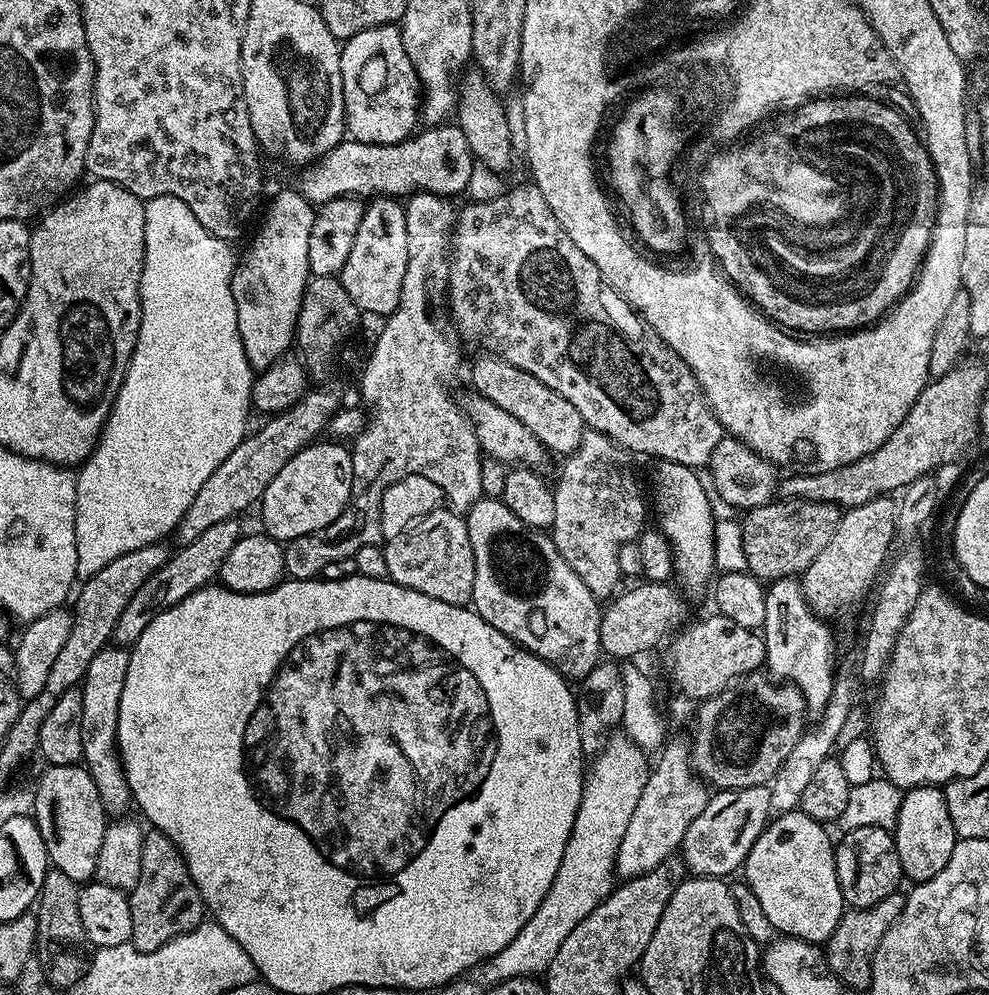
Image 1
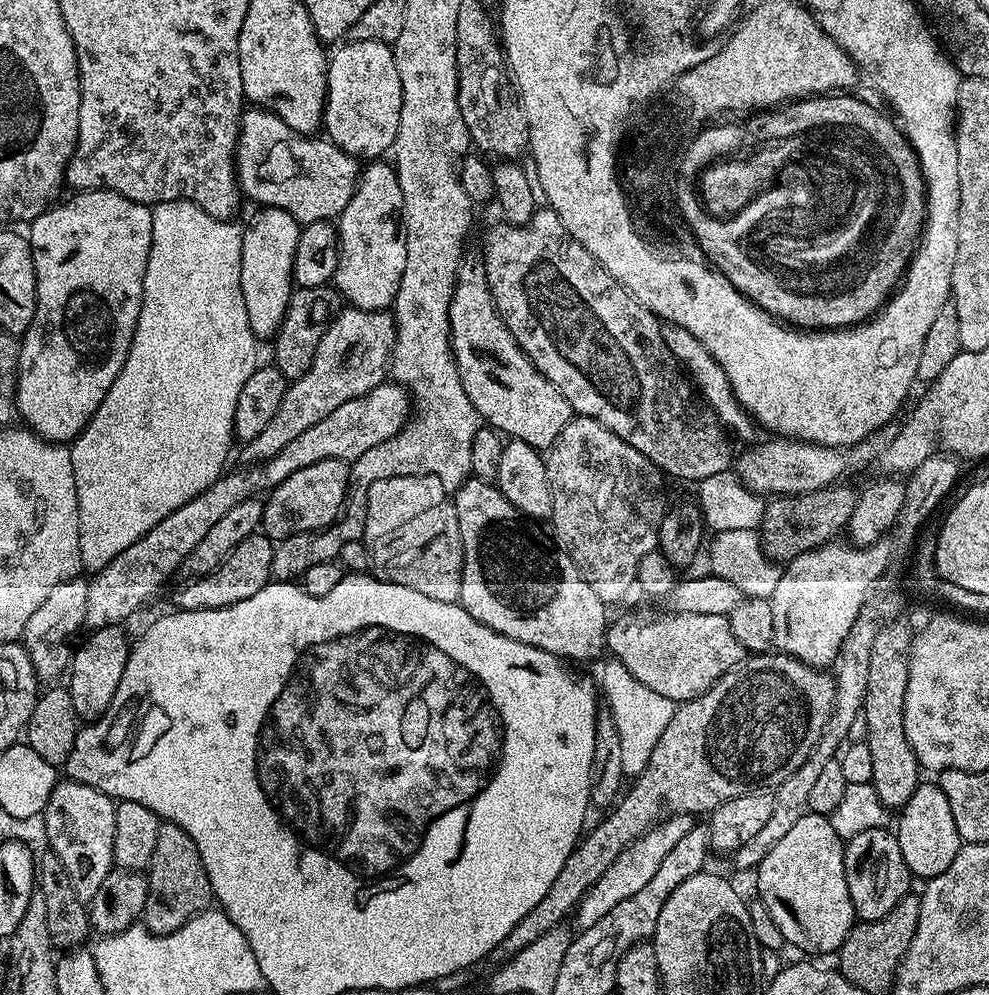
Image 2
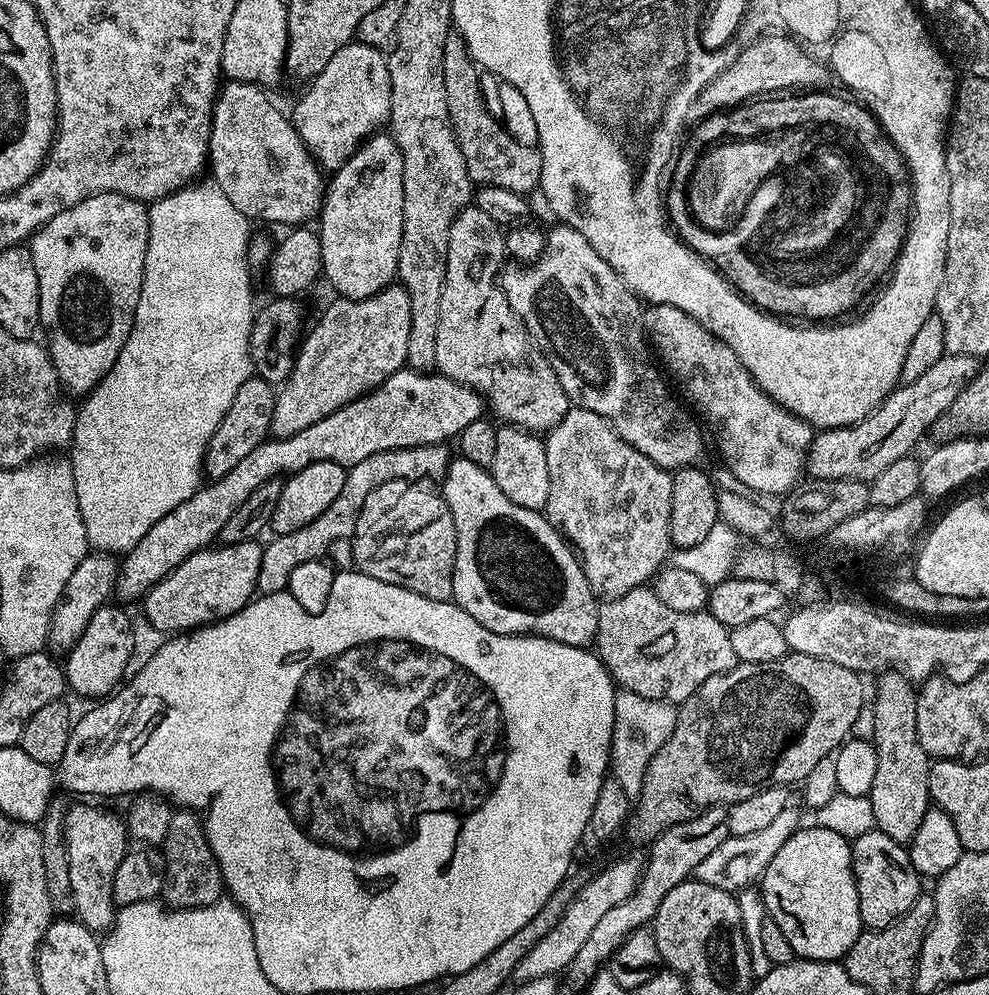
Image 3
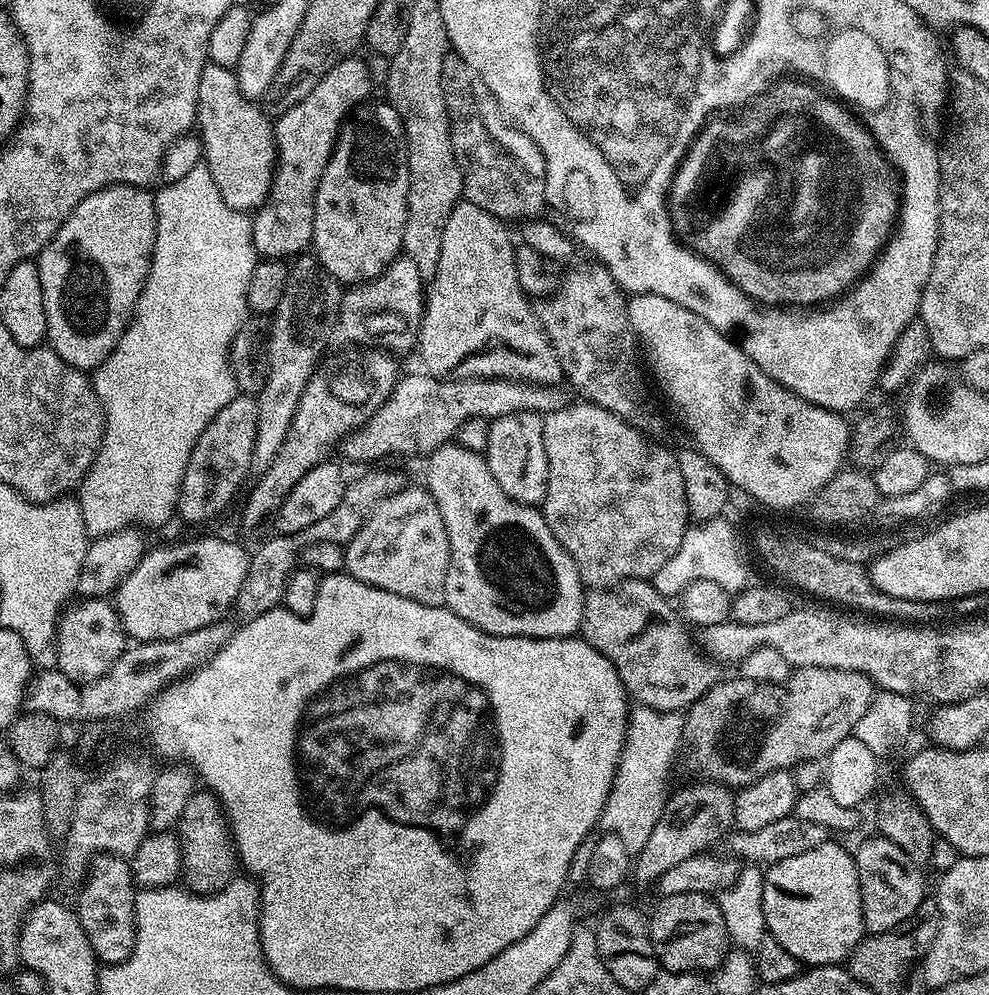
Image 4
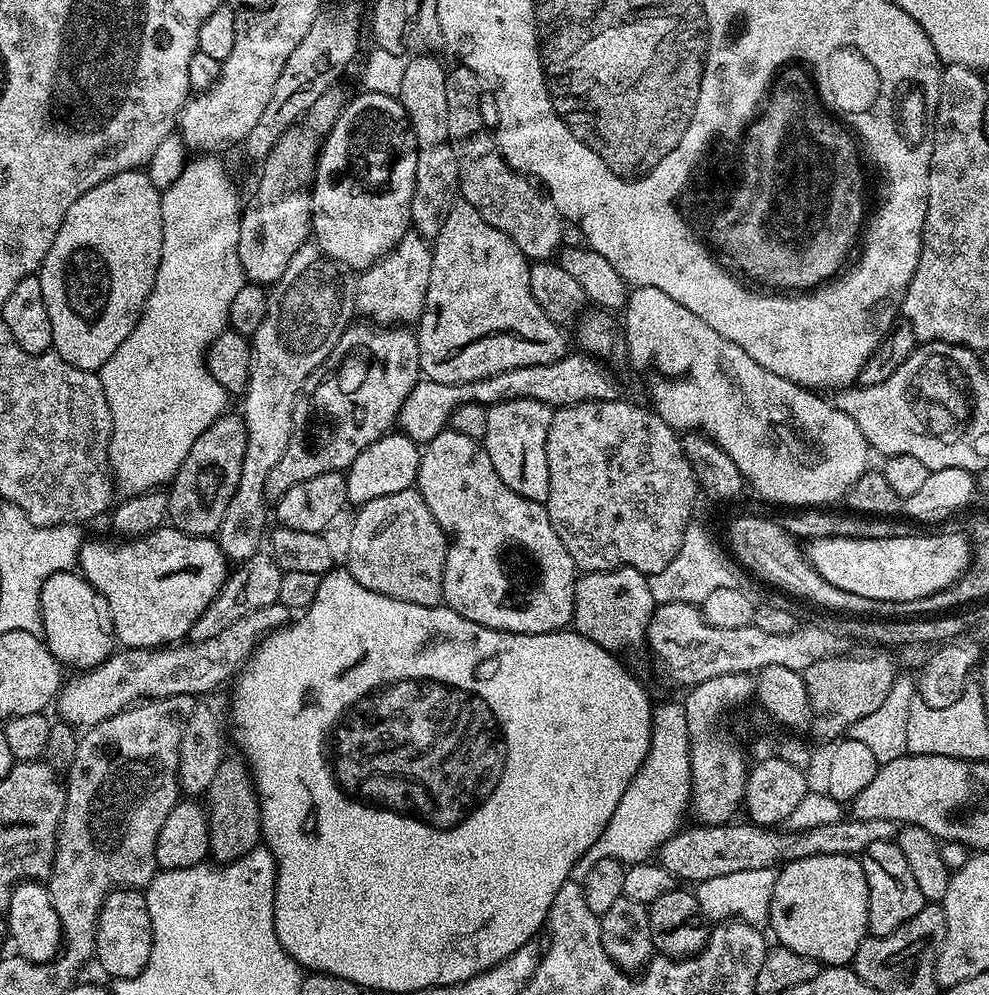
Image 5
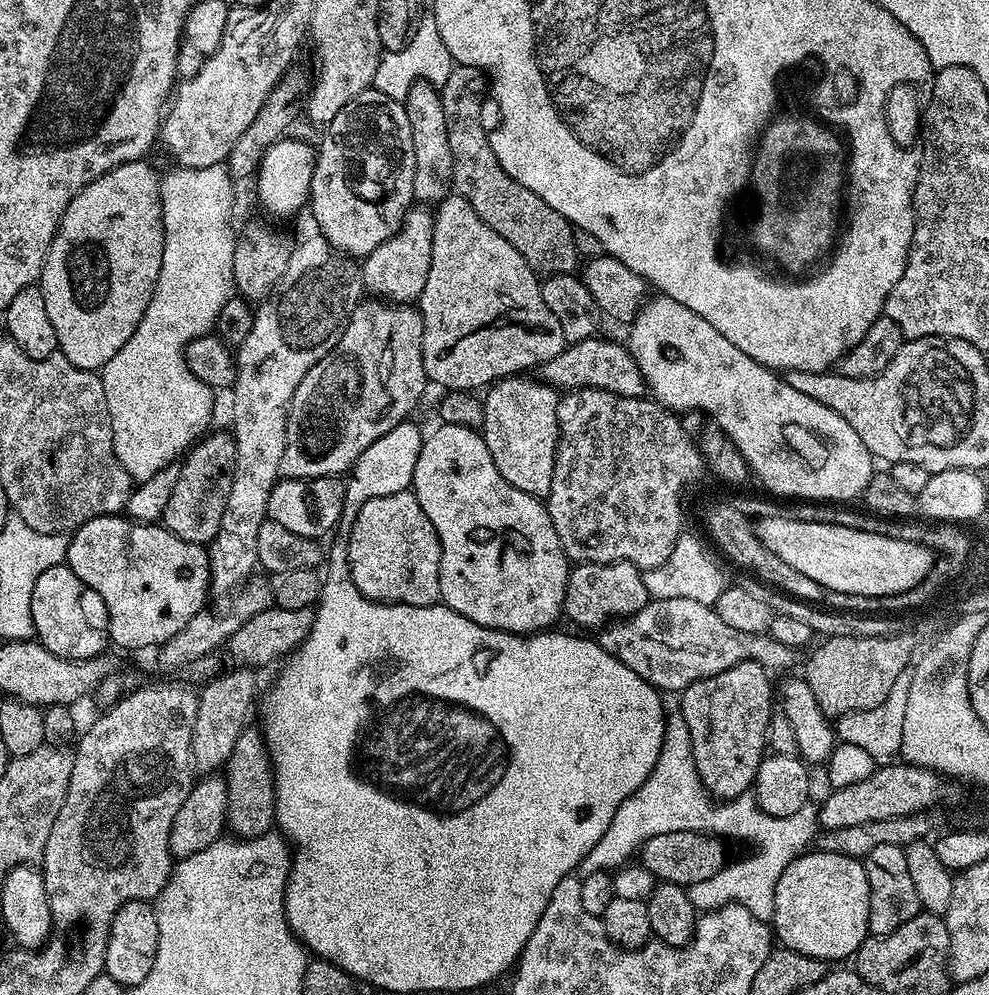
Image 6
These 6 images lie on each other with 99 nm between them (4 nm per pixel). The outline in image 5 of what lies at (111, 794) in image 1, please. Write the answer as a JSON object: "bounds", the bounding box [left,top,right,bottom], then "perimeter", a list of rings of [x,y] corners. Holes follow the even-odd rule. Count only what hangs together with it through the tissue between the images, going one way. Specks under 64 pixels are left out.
{"bounds":[40,571,117,669],"perimeter":[[[79,571],[50,574],[50,578],[42,582],[40,613],[44,627],[42,639],[50,654],[54,654],[56,661],[65,669],[97,668],[117,651],[116,631],[112,629],[112,619],[108,617],[104,598]]]}

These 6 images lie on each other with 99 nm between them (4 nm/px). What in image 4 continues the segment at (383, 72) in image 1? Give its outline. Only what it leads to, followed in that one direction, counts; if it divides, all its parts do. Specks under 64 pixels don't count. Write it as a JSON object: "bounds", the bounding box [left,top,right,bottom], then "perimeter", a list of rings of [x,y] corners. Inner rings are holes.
{"bounds":[252,58,374,260],"perimeter":[[[349,58],[338,62],[298,102],[298,106],[290,106],[274,124],[276,154],[278,163],[273,174],[272,188],[263,205],[257,208],[252,221],[252,241],[257,253],[270,260],[284,260],[292,256],[296,258],[312,242],[314,230],[314,202],[316,187],[322,178],[322,170],[332,157],[335,146],[344,126],[344,121],[369,99],[374,79],[367,59]]]}

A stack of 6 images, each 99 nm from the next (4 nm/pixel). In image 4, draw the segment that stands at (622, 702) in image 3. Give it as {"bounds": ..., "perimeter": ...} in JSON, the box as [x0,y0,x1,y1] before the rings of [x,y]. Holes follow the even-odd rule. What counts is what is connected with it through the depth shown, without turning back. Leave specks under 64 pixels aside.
{"bounds":[599,704,684,850],"perimeter":[[[636,704],[628,713],[626,742],[620,755],[618,770],[608,795],[608,801],[600,816],[599,827],[616,832],[630,850],[639,850],[642,846],[646,846],[646,840],[650,838],[654,826],[658,826],[664,809],[668,806],[670,799],[668,775],[671,774],[672,763],[676,760],[676,744],[678,748],[678,742],[683,741],[683,738],[684,716],[679,712],[663,712],[654,710],[645,704]]]}

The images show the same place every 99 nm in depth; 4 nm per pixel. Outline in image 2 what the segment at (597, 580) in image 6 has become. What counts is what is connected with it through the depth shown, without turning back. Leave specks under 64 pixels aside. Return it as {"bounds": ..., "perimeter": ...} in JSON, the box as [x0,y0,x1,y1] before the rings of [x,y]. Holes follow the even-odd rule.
{"bounds":[607,612,745,702],"perimeter":[[[685,612],[667,615],[620,616],[617,620],[615,617],[608,625],[607,651],[620,659],[622,666],[626,666],[626,670],[630,670],[630,674],[634,674],[638,682],[650,686],[650,690],[677,702],[693,700],[745,659],[744,647],[734,636],[734,630],[730,630],[727,616],[686,614]]]}

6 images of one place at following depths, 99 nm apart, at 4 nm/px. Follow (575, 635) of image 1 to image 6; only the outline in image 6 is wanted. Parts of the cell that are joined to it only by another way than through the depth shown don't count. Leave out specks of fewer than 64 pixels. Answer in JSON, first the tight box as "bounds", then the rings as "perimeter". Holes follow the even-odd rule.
{"bounds":[410,424,570,634],"perimeter":[[[440,424],[432,433],[428,432],[423,437],[421,454],[418,455],[410,488],[416,493],[418,506],[422,506],[426,518],[430,518],[430,522],[440,539],[440,600],[443,603],[453,608],[458,614],[462,614],[487,628],[496,628],[499,632],[535,634],[551,629],[555,625],[552,623],[558,618],[561,619],[564,611],[564,595],[566,594],[570,561],[564,552],[558,534],[554,530],[547,507],[537,497],[518,490],[518,486],[510,486],[510,482],[506,482],[506,478],[502,478],[502,474],[498,474],[498,466],[494,466],[494,458],[490,458],[490,450],[486,450],[486,442],[477,429]]]}

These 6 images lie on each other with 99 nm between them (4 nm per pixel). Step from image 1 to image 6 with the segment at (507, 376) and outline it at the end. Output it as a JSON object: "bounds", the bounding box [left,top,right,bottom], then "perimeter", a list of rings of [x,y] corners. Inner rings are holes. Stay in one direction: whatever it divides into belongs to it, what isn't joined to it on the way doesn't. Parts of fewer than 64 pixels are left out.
{"bounds":[418,194,566,390],"perimeter":[[[450,194],[446,199],[439,201],[435,205],[434,215],[436,221],[432,227],[432,257],[430,258],[430,274],[426,274],[426,286],[422,290],[418,301],[418,311],[422,322],[424,323],[424,337],[422,338],[422,362],[424,363],[424,374],[429,381],[441,384],[444,390],[484,390],[502,380],[506,376],[515,376],[517,374],[527,373],[528,368],[539,369],[541,366],[548,364],[550,358],[558,358],[562,350],[566,347],[566,341],[562,334],[562,325],[559,324],[558,318],[554,318],[554,313],[547,308],[546,302],[542,302],[542,283],[541,277],[532,271],[532,267],[502,238],[502,234],[494,234],[478,214],[474,214],[474,206],[466,202],[459,194]]]}

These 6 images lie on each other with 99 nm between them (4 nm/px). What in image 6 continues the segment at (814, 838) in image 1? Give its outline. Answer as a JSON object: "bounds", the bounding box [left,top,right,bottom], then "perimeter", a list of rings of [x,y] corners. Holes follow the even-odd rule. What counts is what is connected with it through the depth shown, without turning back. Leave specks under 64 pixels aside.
{"bounds":[770,850,870,962],"perimeter":[[[809,850],[778,878],[770,924],[783,947],[798,954],[835,962],[855,957],[867,936],[870,918],[870,882],[855,856]]]}

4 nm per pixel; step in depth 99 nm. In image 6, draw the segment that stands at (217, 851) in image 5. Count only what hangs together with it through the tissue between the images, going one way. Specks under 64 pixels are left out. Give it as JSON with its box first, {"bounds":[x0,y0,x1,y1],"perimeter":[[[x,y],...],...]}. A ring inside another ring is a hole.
{"bounds":[226,726,277,840],"perimeter":[[[256,726],[246,727],[242,734],[238,734],[238,743],[234,745],[226,765],[226,779],[229,792],[227,823],[236,831],[233,833],[252,840],[273,831],[277,827],[276,774],[265,733],[263,736]]]}

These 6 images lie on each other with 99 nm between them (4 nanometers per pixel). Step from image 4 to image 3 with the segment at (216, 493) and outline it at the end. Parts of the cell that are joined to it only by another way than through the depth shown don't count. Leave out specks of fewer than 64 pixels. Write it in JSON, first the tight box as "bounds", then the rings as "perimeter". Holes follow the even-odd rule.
{"bounds":[202,374,277,481],"perimeter":[[[254,374],[249,380],[242,382],[238,394],[234,394],[234,402],[230,402],[230,410],[226,410],[222,422],[218,422],[218,430],[214,430],[208,443],[202,472],[209,481],[230,474],[230,470],[234,470],[234,466],[238,466],[238,462],[242,462],[242,458],[250,454],[250,450],[269,439],[276,394],[277,389],[267,384],[261,376]]]}

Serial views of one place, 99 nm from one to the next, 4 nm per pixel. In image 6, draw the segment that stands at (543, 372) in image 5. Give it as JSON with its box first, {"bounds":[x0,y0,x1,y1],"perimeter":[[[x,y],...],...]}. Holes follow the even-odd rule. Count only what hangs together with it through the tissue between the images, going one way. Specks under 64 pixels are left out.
{"bounds":[543,335,646,396],"perimeter":[[[594,335],[589,340],[568,344],[562,350],[562,354],[558,354],[558,358],[550,358],[550,362],[543,365],[543,379],[557,390],[597,388],[619,396],[644,396],[646,392],[644,374],[627,347],[621,341],[619,344],[616,340],[600,339],[599,335]]]}

